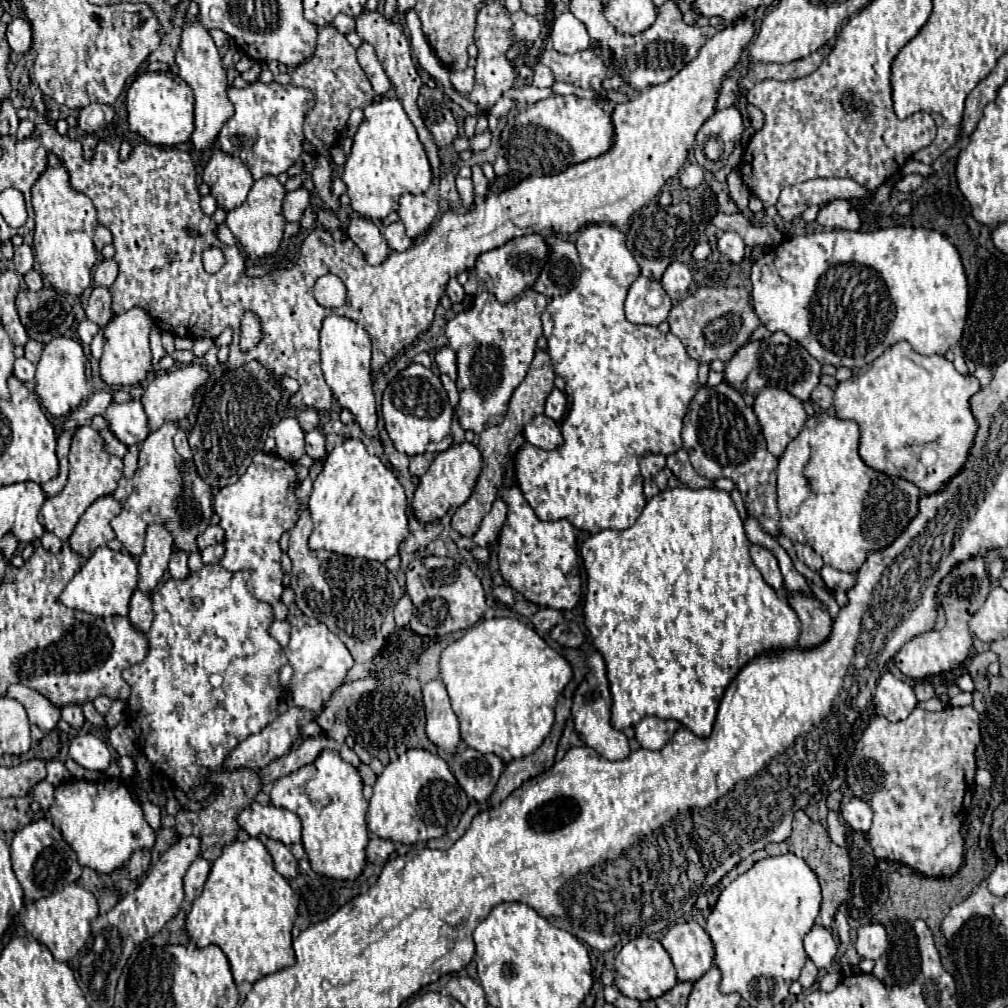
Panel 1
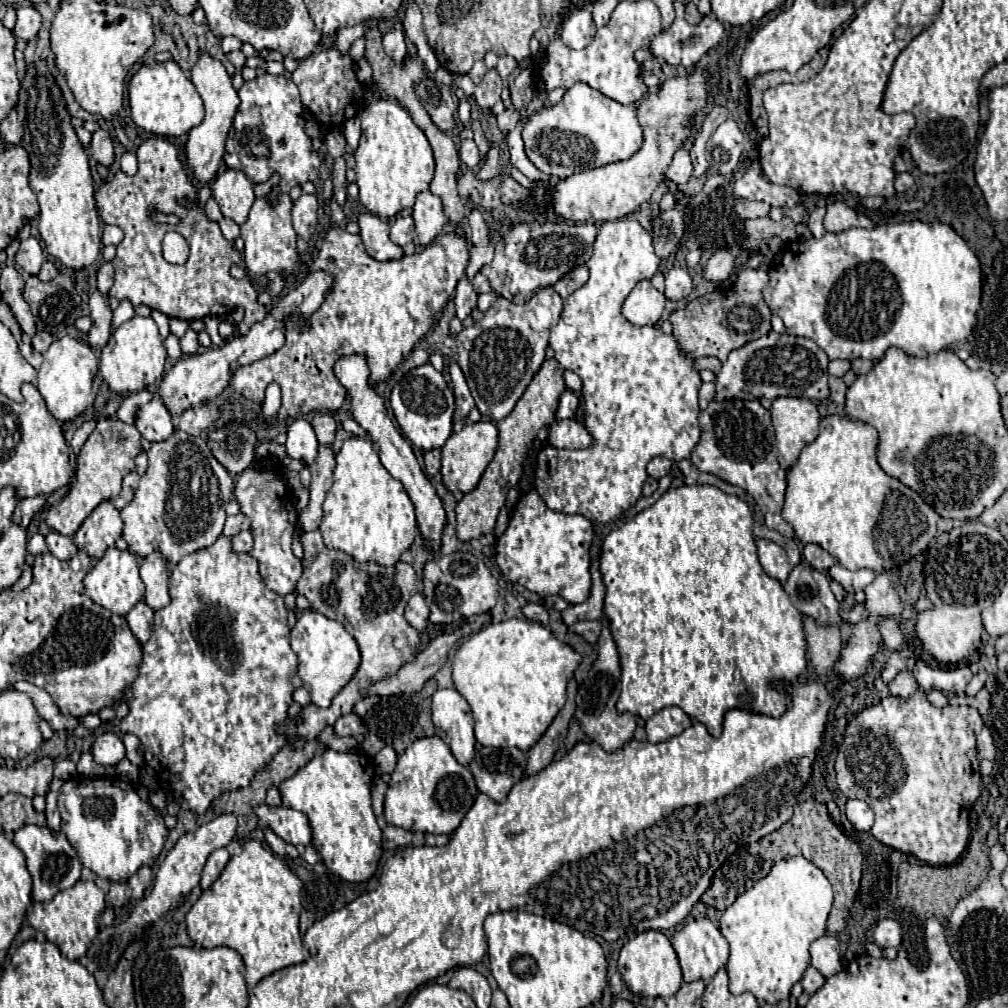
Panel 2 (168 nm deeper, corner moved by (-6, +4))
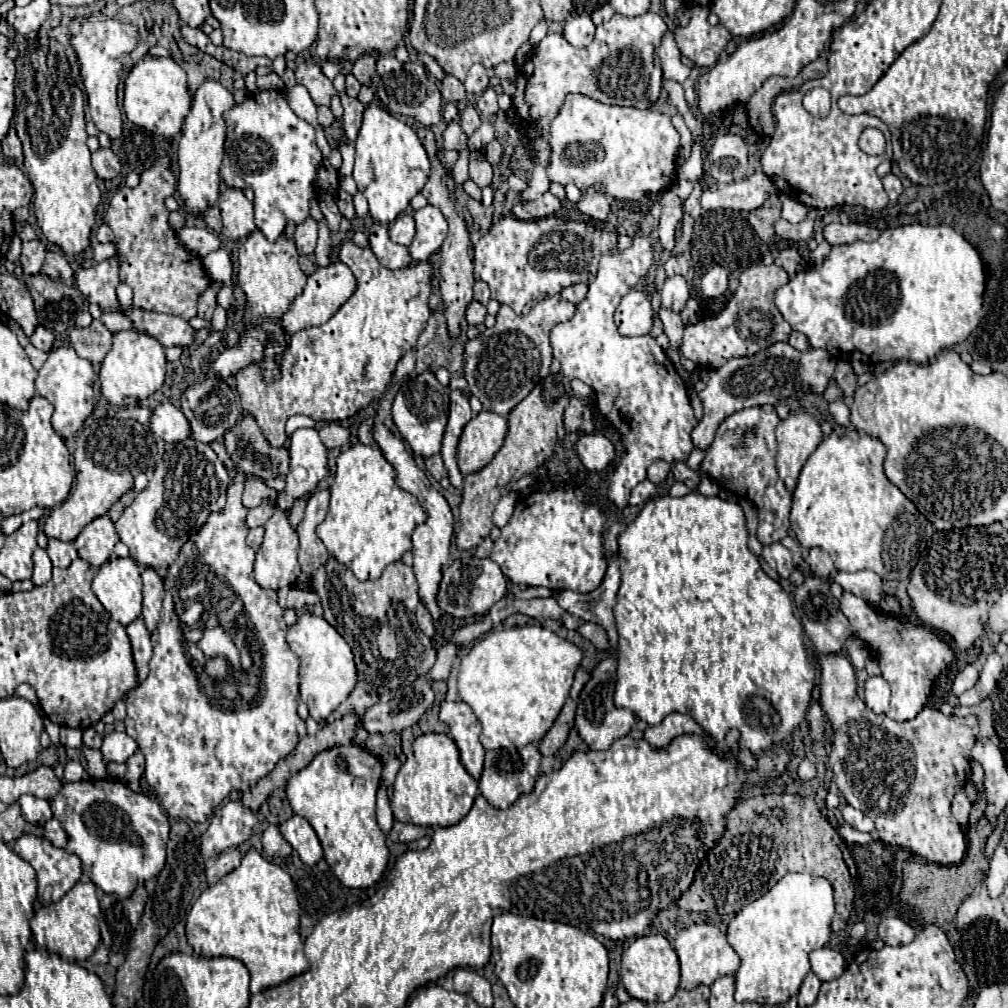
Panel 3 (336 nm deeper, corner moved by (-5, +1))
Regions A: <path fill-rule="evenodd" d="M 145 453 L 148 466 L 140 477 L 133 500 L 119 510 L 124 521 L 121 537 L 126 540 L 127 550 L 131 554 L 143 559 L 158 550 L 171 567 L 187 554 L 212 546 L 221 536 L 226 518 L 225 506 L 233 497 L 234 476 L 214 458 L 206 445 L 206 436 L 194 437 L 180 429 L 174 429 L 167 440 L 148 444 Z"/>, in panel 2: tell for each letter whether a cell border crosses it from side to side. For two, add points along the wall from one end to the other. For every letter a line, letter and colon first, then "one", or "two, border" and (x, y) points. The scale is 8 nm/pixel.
A: one

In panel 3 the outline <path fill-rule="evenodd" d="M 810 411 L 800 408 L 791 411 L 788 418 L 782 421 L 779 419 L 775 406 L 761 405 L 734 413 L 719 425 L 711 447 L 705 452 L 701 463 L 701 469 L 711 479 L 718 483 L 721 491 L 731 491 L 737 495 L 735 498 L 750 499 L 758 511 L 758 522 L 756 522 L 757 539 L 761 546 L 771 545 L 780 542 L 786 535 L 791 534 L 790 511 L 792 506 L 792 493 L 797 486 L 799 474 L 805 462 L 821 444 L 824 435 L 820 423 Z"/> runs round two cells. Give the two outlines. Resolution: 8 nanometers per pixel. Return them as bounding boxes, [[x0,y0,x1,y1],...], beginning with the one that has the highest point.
[[701,405,792,546],[776,408,824,493]]

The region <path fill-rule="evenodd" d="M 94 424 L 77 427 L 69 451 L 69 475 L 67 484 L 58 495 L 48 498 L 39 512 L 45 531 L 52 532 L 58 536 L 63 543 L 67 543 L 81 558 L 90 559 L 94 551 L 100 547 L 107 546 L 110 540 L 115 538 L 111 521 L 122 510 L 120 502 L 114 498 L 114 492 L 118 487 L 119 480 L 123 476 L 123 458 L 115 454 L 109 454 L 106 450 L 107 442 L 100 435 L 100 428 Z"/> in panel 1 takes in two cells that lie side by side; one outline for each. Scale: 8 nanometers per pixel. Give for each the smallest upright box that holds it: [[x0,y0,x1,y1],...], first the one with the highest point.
[[39,424,123,543],[67,495,122,559]]

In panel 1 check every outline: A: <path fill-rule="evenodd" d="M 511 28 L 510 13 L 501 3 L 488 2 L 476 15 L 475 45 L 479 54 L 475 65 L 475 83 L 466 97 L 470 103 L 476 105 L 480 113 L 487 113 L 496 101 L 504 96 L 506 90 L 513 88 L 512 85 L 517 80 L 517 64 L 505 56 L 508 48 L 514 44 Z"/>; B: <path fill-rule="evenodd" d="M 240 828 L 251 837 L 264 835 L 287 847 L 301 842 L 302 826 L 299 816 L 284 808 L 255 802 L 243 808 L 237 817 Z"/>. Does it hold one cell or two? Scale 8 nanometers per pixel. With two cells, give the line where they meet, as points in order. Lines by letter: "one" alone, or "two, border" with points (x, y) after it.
A: one
B: one

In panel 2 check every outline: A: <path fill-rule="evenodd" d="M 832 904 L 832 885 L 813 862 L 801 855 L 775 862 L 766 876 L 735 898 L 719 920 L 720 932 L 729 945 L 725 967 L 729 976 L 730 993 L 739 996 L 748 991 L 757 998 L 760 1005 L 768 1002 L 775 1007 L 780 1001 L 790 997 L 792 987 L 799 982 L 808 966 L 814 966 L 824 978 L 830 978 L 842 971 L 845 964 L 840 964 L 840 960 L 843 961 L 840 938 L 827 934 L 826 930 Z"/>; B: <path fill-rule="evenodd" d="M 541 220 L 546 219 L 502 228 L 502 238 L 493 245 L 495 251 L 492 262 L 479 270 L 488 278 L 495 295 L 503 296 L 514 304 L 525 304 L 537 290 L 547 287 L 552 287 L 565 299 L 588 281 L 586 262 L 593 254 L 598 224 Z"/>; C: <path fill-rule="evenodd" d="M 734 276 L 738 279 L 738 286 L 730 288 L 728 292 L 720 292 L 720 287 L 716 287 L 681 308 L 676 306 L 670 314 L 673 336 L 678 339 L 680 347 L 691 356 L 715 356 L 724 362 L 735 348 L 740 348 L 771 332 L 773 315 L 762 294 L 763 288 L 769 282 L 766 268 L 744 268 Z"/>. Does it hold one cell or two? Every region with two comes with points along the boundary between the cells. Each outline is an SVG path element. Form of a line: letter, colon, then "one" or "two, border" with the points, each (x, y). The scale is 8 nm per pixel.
A: two, border (826, 934), (824, 933), (818, 937), (809, 946), (811, 965)
B: two, border (585, 265), (579, 263), (571, 267), (550, 286)
C: one

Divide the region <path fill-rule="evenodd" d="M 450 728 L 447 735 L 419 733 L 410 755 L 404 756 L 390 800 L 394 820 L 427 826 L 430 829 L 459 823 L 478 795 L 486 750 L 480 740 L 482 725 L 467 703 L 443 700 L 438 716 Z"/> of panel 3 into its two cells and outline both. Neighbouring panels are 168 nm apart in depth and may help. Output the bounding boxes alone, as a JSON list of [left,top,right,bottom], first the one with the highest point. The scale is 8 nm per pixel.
[[438,700,486,782],[390,733,478,829]]

